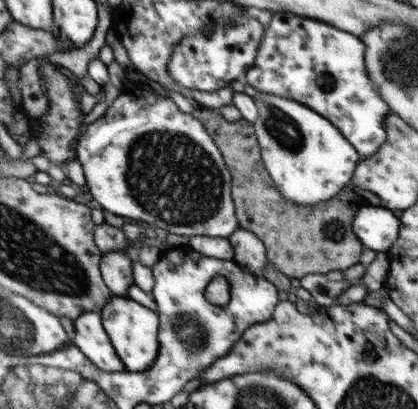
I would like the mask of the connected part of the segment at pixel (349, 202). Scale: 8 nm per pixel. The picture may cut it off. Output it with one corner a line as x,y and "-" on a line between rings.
194,102
192,115
202,122
202,125
213,138
214,144
220,149
226,162
226,167
231,173
231,194
235,203
235,213
239,227
252,230
265,245
268,262
272,262
280,272
290,278
301,280
306,274
323,273
328,271
344,271
360,261
362,242
352,231
352,221
355,214
362,207
370,206
370,203
360,194
354,191
351,184
346,185
336,197
322,203
310,206
294,206
286,201
276,189
273,179
269,176
262,161
261,148
256,138
252,123
243,118
234,123
225,121
222,115
211,111
210,108

